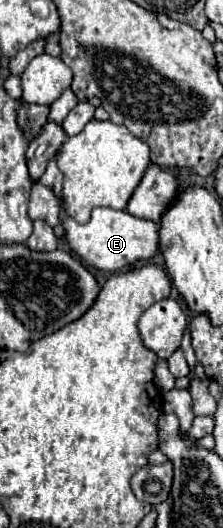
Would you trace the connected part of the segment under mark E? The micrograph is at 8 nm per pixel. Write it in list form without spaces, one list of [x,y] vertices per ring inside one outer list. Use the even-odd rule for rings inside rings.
[[[96,207],[92,211],[92,219],[84,225],[76,223],[74,219],[66,217],[64,211],[60,213],[60,221],[66,229],[66,239],[72,251],[76,251],[88,265],[102,269],[102,271],[122,271],[132,267],[136,261],[148,261],[158,253],[160,235],[158,223],[140,219],[130,215],[128,211],[116,211],[110,207]]]

